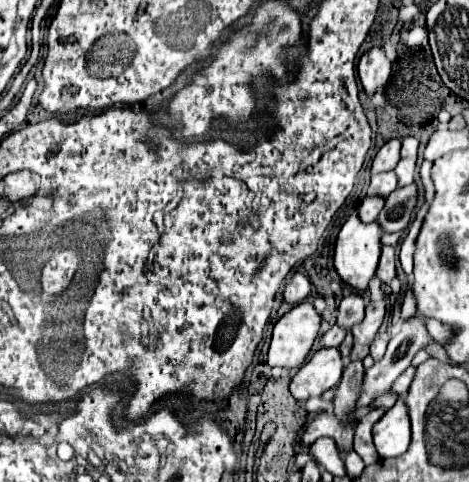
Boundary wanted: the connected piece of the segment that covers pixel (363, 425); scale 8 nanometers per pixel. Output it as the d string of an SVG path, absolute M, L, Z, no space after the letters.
M370 409L366 415L360 417L360 421L356 423L356 431L354 431L354 441L352 441L352 449L356 453L360 453L360 457L364 459L366 465L372 465L374 461L378 461L378 453L374 449L372 443L372 425L384 415L384 409Z

